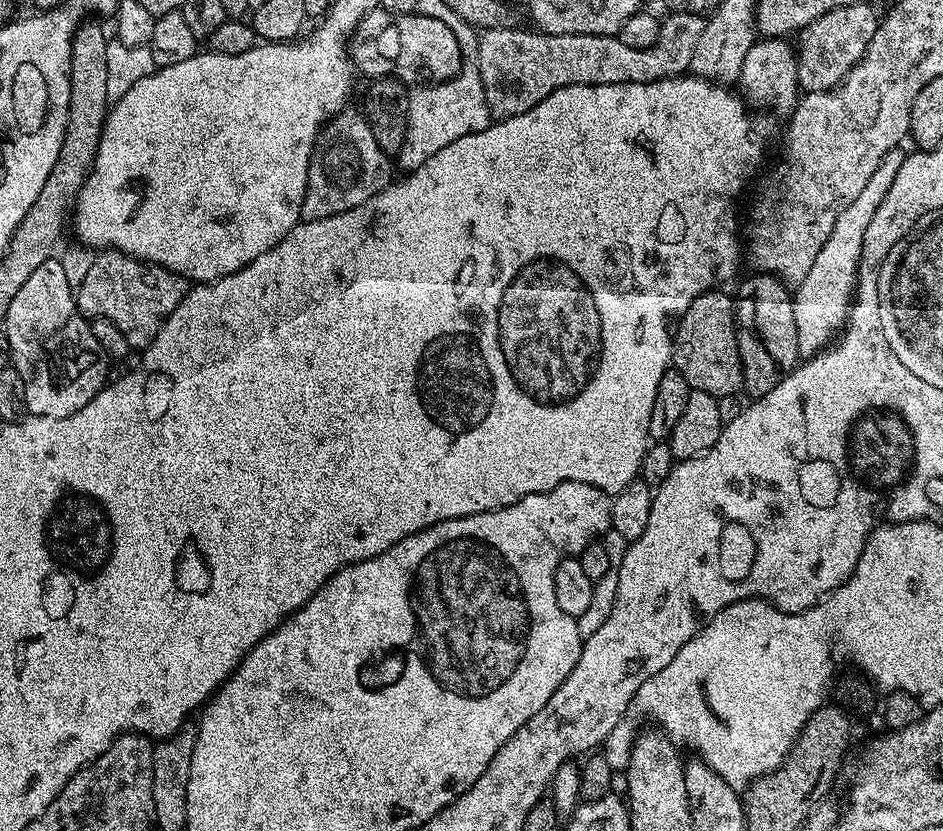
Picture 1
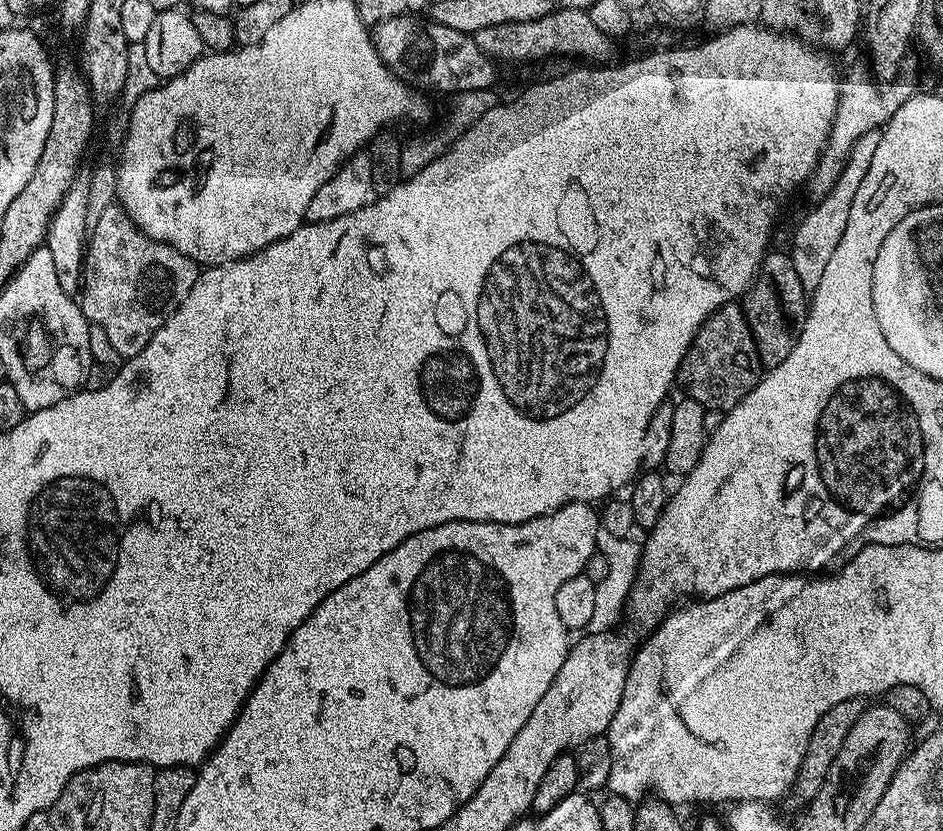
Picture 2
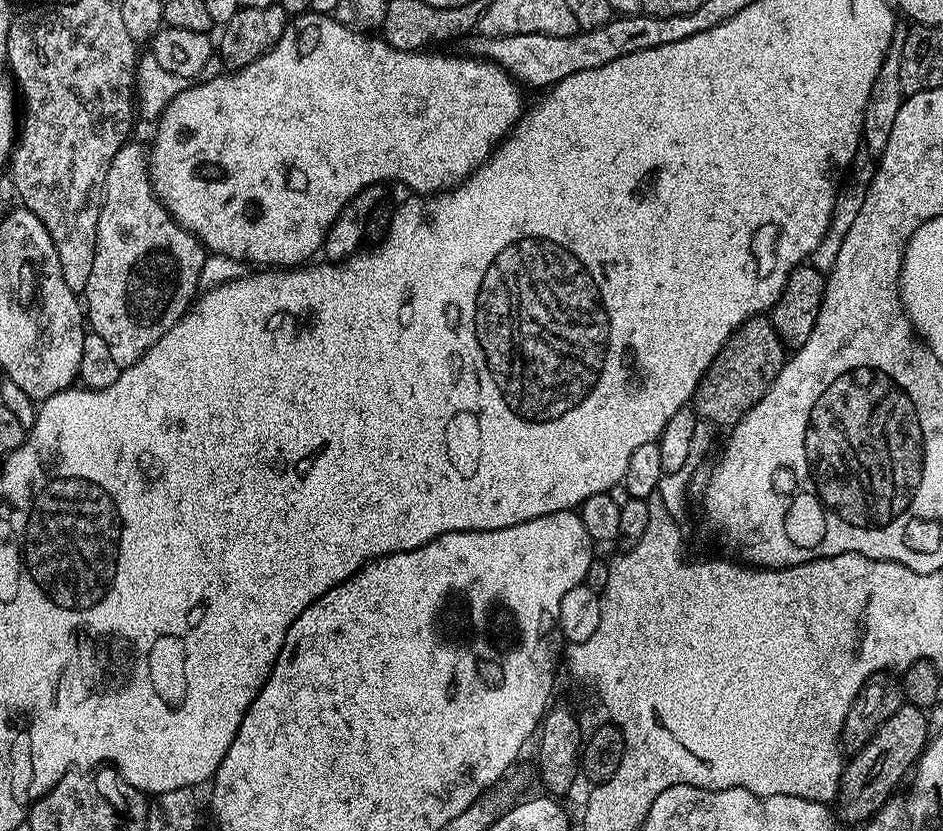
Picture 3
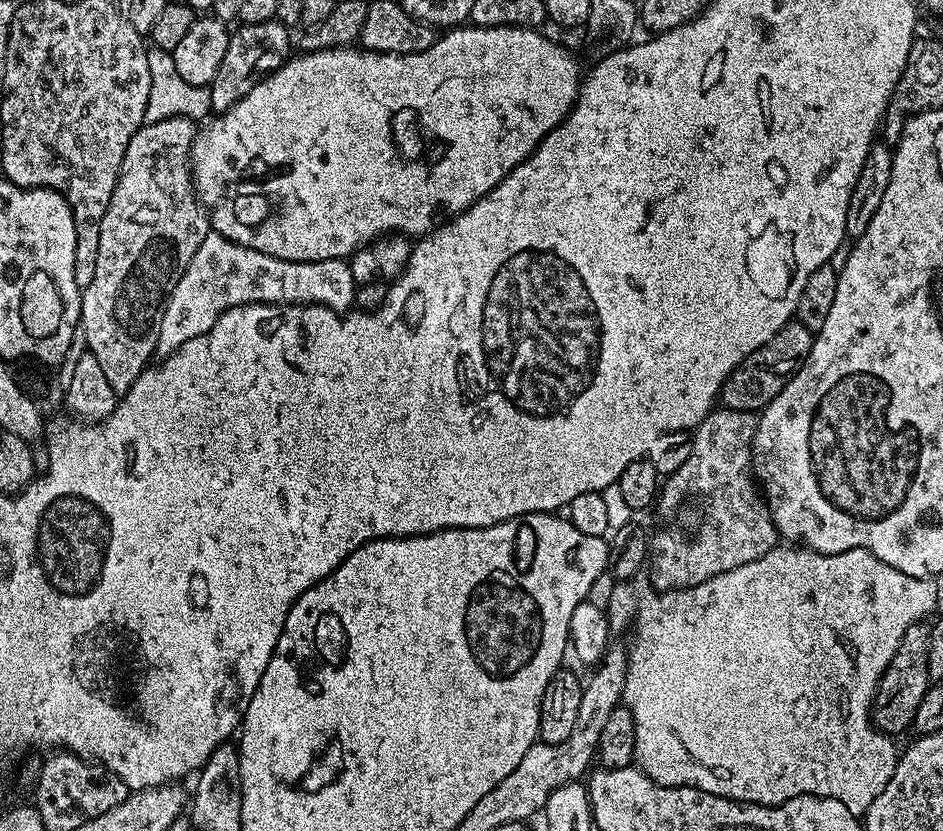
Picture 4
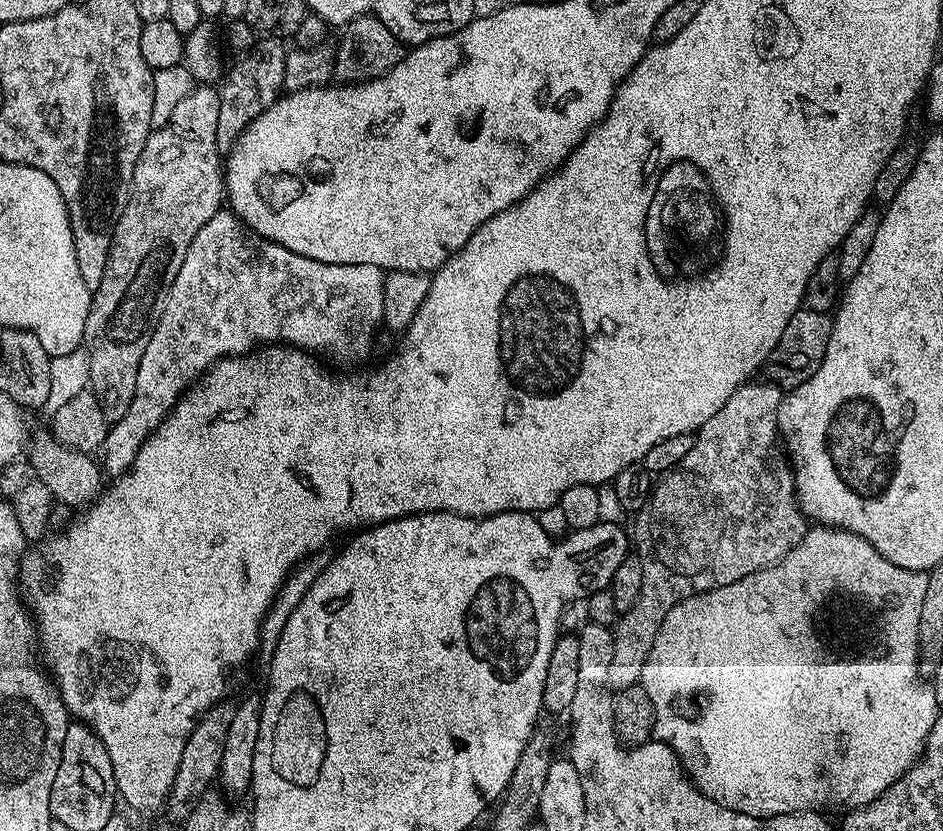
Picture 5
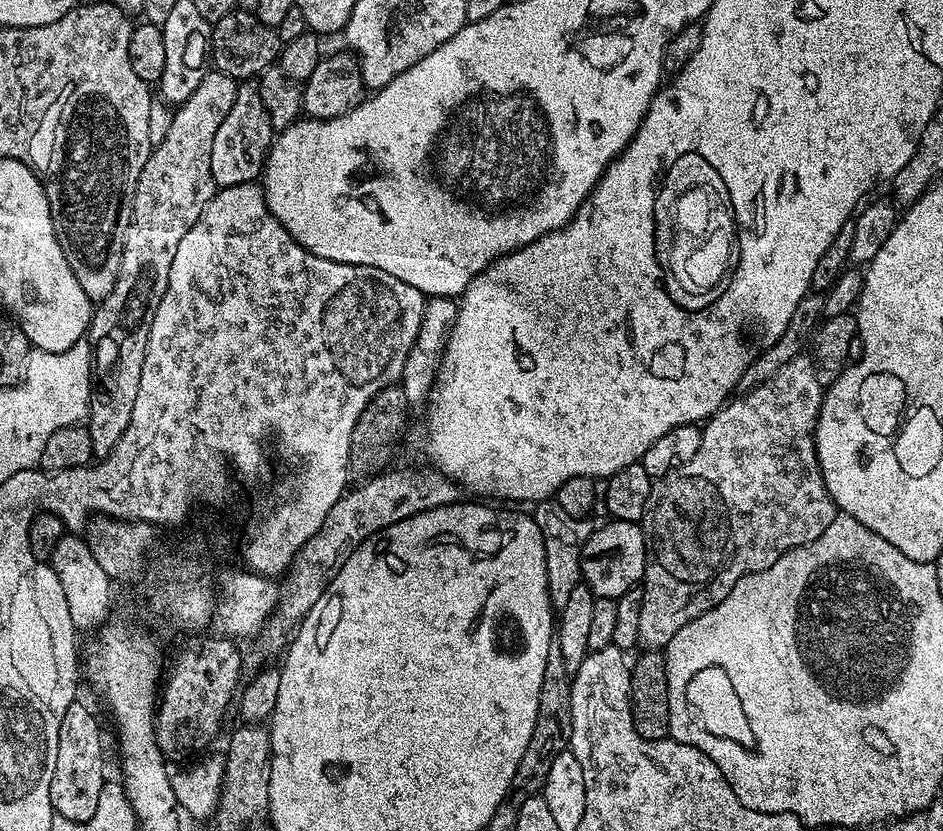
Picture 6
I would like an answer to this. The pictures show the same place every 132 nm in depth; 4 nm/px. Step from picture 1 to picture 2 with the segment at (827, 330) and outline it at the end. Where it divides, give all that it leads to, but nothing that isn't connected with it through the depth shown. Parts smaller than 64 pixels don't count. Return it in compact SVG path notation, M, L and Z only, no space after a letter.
M862 155L849 156L844 164L842 174L836 180L836 185L830 191L819 197L820 205L812 208L804 216L804 221L796 228L792 236L790 255L794 262L794 270L798 270L798 278L802 278L802 286L806 290L814 290L818 282L822 282L822 270L826 270L826 262L830 262L830 254L834 254L834 246L842 238L846 230L846 222L850 218L850 206L854 202L854 194L868 168L868 161Z

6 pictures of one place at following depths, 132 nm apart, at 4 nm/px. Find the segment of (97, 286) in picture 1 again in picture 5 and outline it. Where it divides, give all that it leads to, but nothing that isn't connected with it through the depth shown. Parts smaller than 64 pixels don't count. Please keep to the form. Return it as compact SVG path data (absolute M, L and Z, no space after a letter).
M194 87L189 96L174 107L169 121L148 135L138 166L134 166L130 198L126 210L122 210L122 218L116 223L106 274L102 274L102 286L98 286L92 297L84 331L83 347L88 354L90 384L100 400L102 414L109 422L120 420L126 410L130 410L134 386L138 382L138 362L142 362L142 353L162 318L174 278L178 278L178 270L182 270L182 258L186 258L194 234L198 234L198 230L202 230L225 203L222 154L216 145L219 109L220 93L215 87Z

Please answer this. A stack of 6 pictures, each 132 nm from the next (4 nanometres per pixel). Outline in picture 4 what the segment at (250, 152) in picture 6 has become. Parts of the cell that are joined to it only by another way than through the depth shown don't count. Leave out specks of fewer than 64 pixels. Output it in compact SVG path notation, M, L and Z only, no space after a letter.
M277 19L253 24L241 23L239 27L237 32L235 29L229 35L222 66L218 66L218 74L209 87L211 111L216 114L230 110L230 106L250 94L250 90L259 80L263 80L269 72L278 71L284 61L289 59L288 47L294 44L293 37L292 40L288 37L291 36L289 29Z

